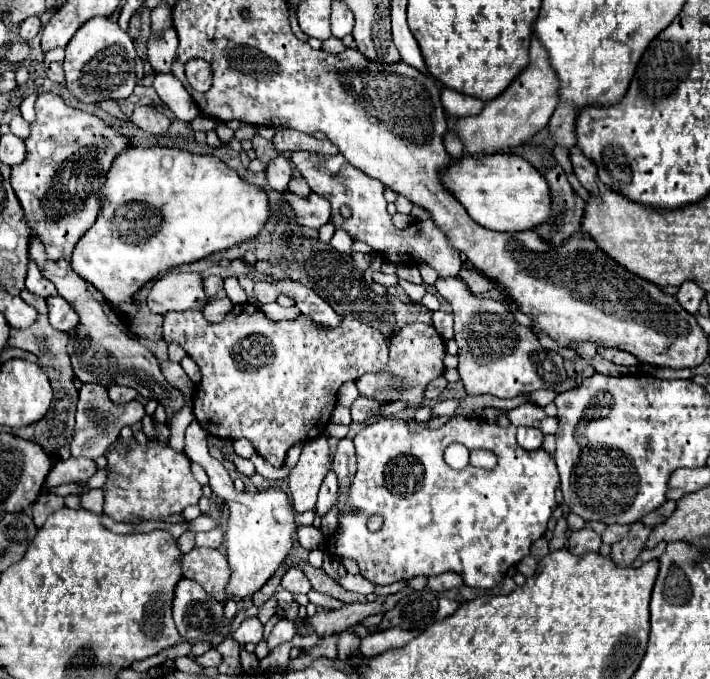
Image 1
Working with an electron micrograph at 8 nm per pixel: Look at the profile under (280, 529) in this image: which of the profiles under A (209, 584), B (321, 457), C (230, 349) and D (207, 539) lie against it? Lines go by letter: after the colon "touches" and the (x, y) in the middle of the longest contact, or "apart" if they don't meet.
A: touches (230, 572)
B: touches (293, 506)
C: touches (201, 426)
D: touches (224, 539)

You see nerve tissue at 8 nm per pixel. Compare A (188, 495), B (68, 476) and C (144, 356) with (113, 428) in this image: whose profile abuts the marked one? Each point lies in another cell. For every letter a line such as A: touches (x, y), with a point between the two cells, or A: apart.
A: touches (110, 445)
B: touches (83, 456)
C: touches (97, 383)

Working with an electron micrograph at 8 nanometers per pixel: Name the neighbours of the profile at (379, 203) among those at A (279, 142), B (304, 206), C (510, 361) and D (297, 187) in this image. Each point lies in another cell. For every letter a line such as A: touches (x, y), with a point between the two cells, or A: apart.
A: touches (315, 152)
B: touches (327, 201)
C: touches (448, 277)
D: touches (307, 184)

